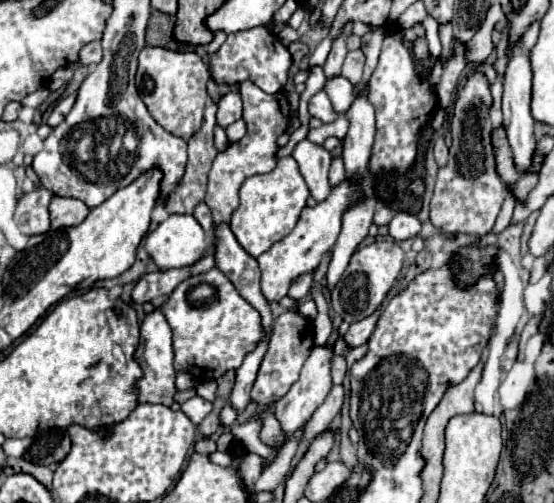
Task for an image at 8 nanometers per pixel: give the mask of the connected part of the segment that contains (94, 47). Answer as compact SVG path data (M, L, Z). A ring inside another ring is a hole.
M92 41L80 51L80 65L94 65L94 63L100 63L100 61L102 61L100 41Z

